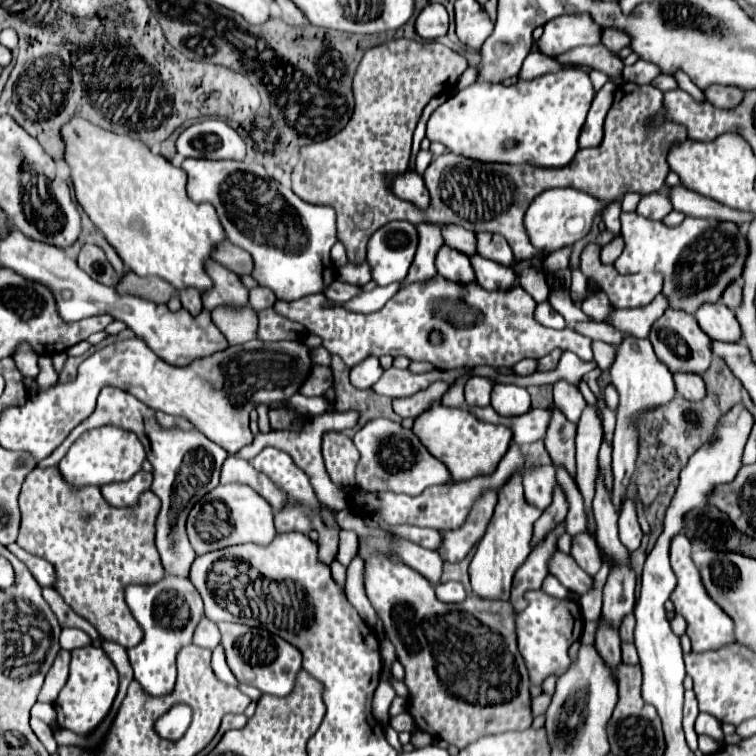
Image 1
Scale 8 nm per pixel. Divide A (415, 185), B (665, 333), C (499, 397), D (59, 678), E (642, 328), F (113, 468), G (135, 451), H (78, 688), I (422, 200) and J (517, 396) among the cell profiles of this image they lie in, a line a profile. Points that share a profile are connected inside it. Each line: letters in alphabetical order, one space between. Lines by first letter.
A I
B
C J
D
E
F G
H

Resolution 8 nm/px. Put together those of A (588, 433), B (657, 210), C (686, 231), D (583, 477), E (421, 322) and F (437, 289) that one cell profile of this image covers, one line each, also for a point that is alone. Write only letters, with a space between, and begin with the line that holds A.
A D
B
C
E F

